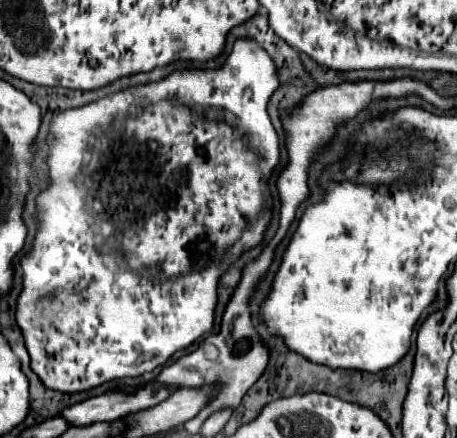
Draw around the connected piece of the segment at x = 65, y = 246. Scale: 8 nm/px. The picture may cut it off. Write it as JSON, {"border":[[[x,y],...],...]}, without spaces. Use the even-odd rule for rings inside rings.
{"border":[[[238,40],[234,44],[234,48],[232,48],[232,54],[226,58],[226,64],[222,68],[218,68],[218,70],[174,72],[174,74],[166,76],[160,82],[152,82],[152,84],[146,84],[146,86],[130,88],[126,92],[118,92],[118,94],[114,94],[110,98],[102,98],[98,102],[92,102],[92,104],[88,104],[84,108],[70,108],[70,110],[66,110],[66,112],[62,112],[62,114],[58,114],[54,118],[54,122],[50,126],[54,146],[52,146],[52,152],[50,152],[50,158],[48,158],[48,164],[50,164],[48,184],[42,190],[42,194],[36,198],[38,208],[40,208],[40,230],[38,230],[38,234],[34,238],[32,252],[22,258],[24,290],[22,290],[22,294],[18,298],[18,326],[20,326],[20,330],[24,334],[24,340],[26,340],[26,348],[28,348],[28,354],[30,354],[30,368],[42,380],[42,384],[46,388],[58,390],[58,392],[80,392],[80,390],[100,386],[100,384],[104,384],[108,380],[114,380],[114,378],[130,378],[130,376],[140,376],[144,372],[152,372],[156,366],[162,366],[174,352],[188,348],[196,338],[200,338],[202,334],[206,334],[212,328],[212,324],[214,324],[214,308],[216,308],[216,282],[218,282],[218,276],[222,274],[222,270],[227,270],[229,265],[235,262],[243,252],[263,242],[264,233],[271,219],[271,211],[266,209],[256,223],[254,222],[254,228],[250,221],[248,222],[250,218],[252,220],[258,218],[258,214],[262,210],[262,204],[264,204],[262,172],[265,177],[270,177],[276,168],[276,164],[278,164],[278,156],[280,156],[278,134],[276,134],[276,130],[274,130],[268,114],[266,114],[266,102],[268,102],[270,94],[276,88],[278,88],[278,78],[276,78],[276,66],[274,66],[272,58],[256,42]],[[198,106],[220,106],[220,108],[232,112],[236,118],[242,118],[244,132],[250,134],[250,146],[252,146],[252,150],[256,150],[258,156],[248,148],[248,142],[244,140],[242,132],[236,132],[228,124],[216,124],[216,122],[204,120],[202,114],[190,112],[190,110],[198,110]],[[142,110],[144,110],[144,114],[134,116],[134,118],[126,118],[126,120],[114,124],[120,114],[138,114]],[[122,252],[130,252],[132,268],[142,266],[142,268],[148,268],[154,274],[154,278],[160,278],[160,280],[168,278],[168,280],[164,280],[162,284],[156,284],[156,282],[152,284],[140,272],[134,272],[130,268],[128,258],[124,258]]]}

